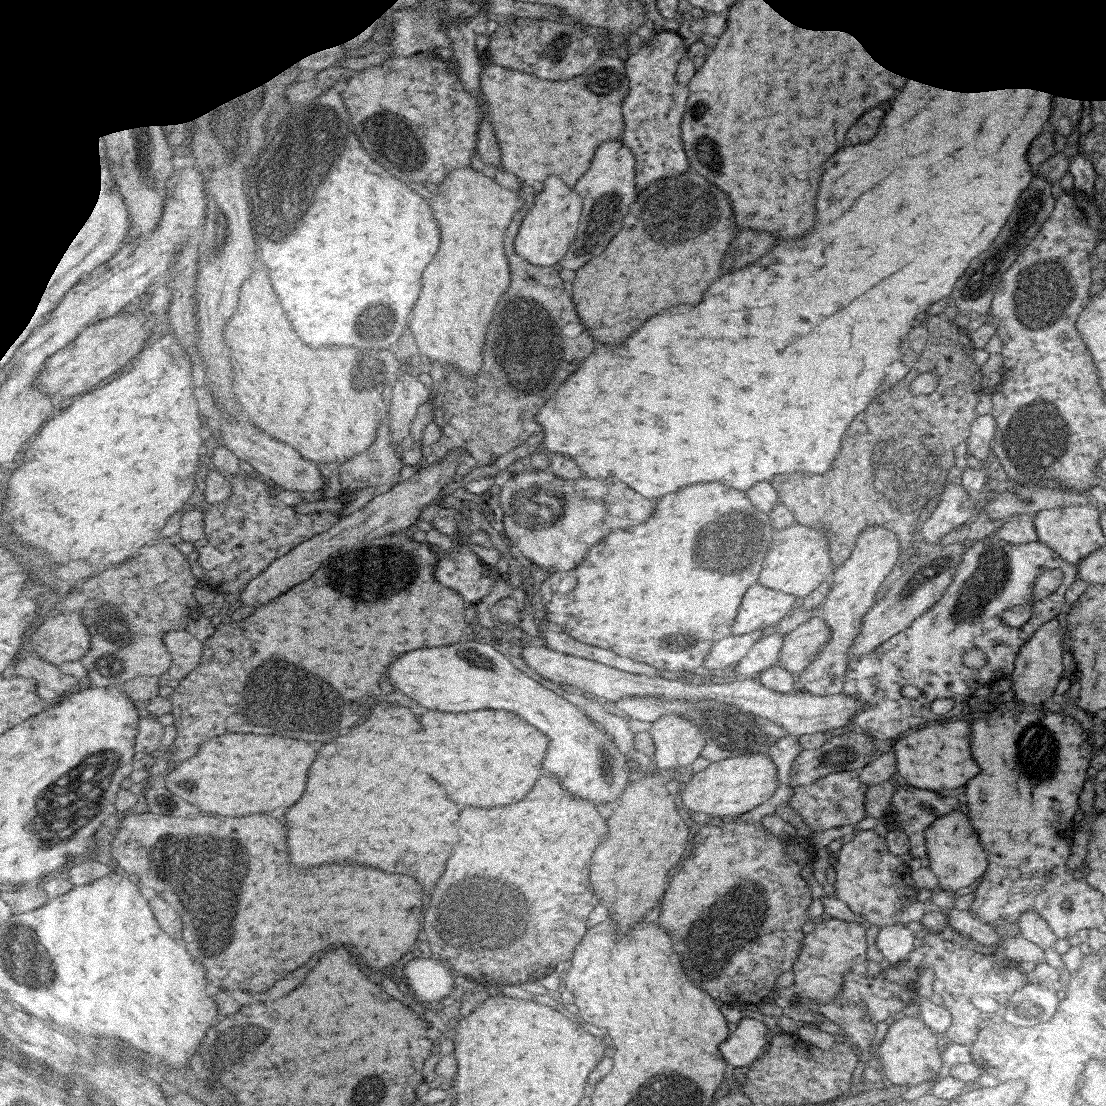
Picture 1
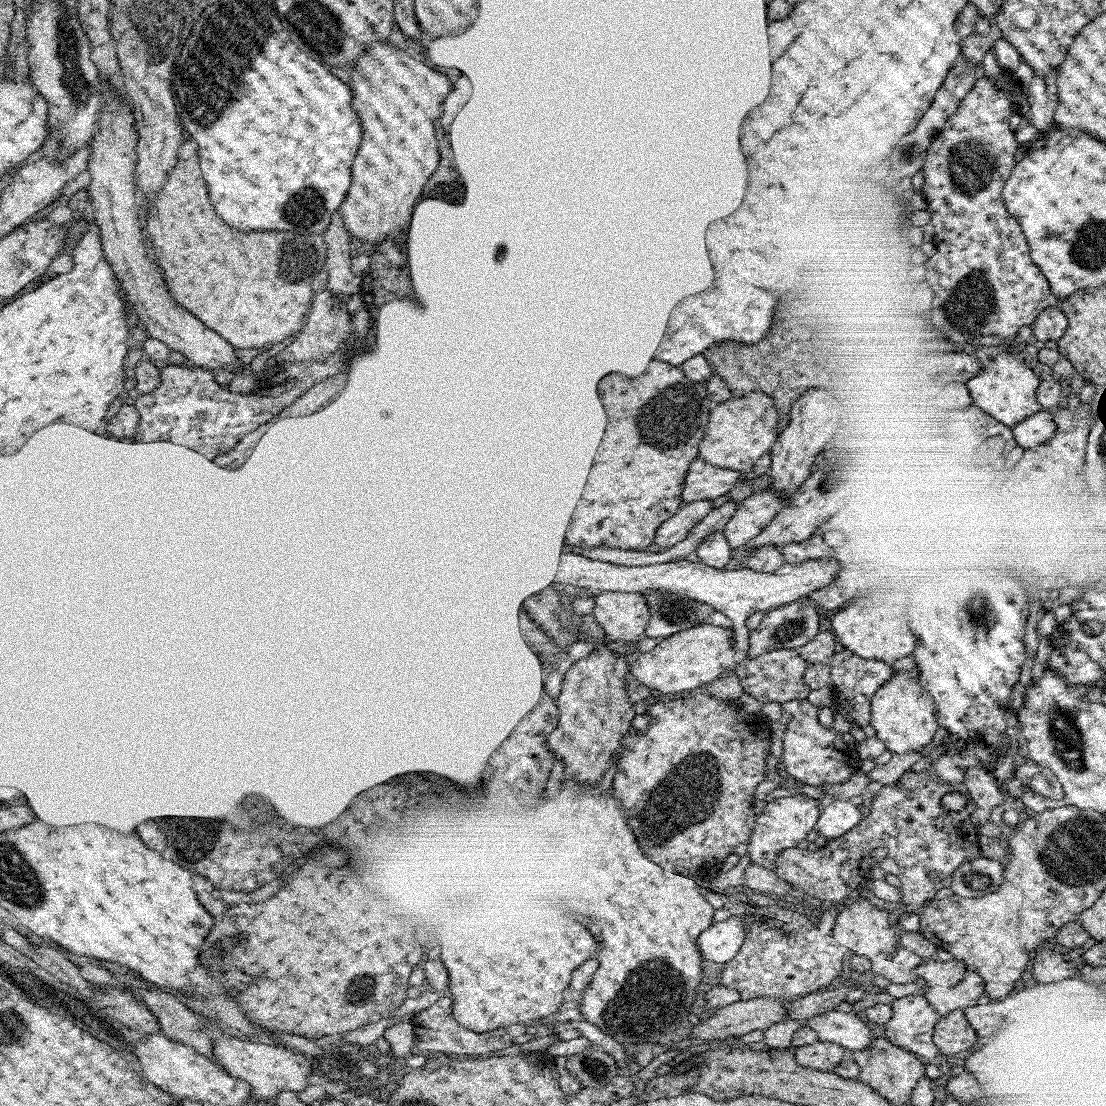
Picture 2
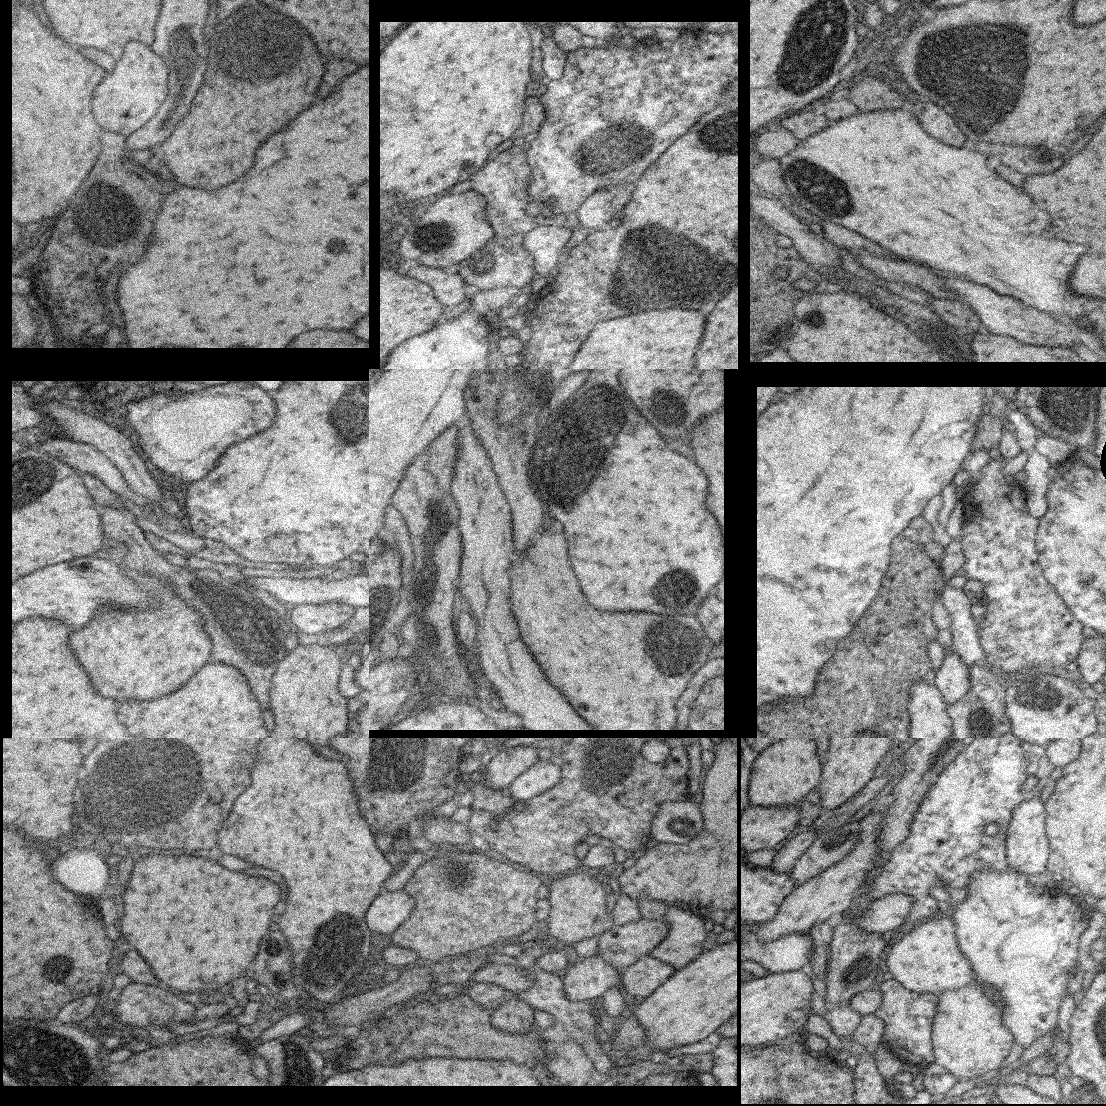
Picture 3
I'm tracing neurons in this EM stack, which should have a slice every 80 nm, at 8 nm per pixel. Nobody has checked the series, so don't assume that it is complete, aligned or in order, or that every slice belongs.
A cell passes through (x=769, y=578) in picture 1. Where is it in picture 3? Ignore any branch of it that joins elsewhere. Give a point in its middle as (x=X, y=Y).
(x=789, y=768)

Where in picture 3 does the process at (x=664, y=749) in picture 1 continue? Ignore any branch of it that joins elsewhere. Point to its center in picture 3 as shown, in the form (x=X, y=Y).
(x=315, y=618)

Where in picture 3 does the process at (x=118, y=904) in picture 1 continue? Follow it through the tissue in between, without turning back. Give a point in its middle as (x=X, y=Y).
(x=880, y=173)

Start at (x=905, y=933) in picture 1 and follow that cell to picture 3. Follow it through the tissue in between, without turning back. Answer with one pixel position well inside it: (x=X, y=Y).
(x=542, y=776)

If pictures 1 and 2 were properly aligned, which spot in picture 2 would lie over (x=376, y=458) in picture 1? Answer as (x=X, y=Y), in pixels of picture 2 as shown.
(x=312, y=349)

